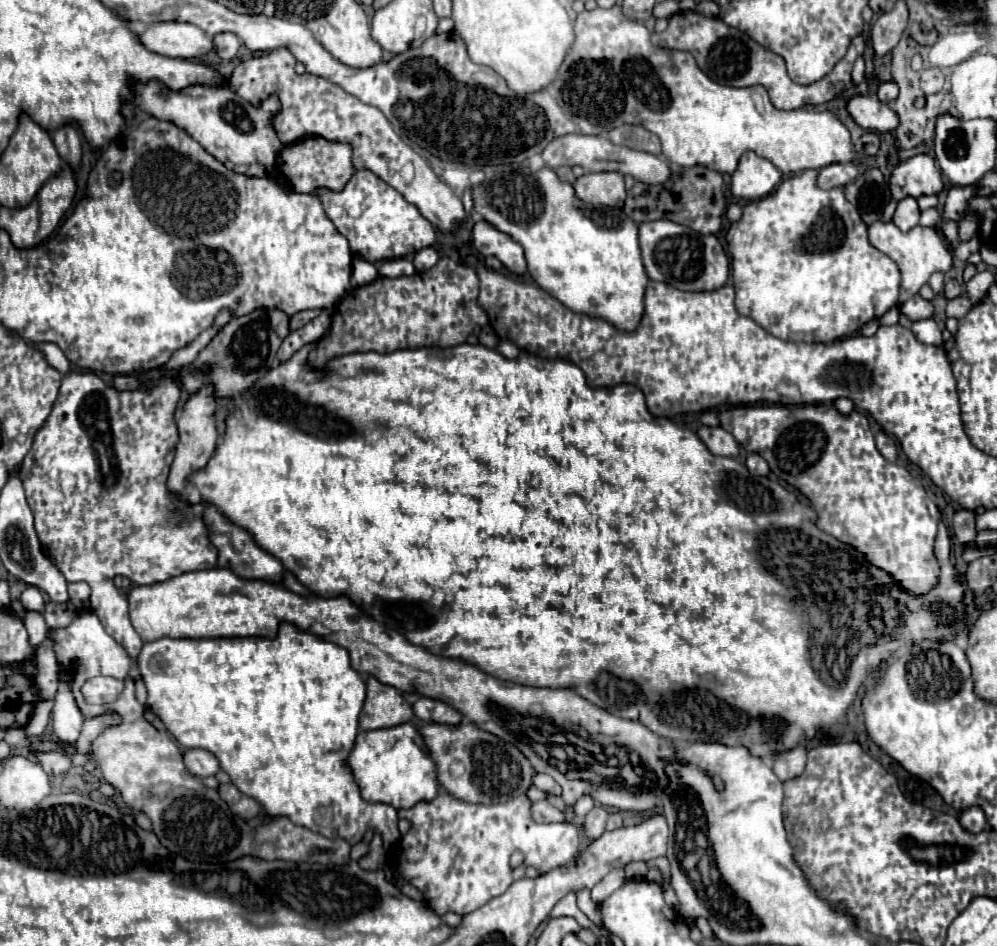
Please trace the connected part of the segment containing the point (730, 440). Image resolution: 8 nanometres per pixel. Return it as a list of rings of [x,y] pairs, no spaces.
[[[701,426],[697,430],[697,436],[717,456],[737,456],[739,454],[739,444],[735,446],[735,438],[729,432],[725,432],[721,426],[715,426],[715,428]]]

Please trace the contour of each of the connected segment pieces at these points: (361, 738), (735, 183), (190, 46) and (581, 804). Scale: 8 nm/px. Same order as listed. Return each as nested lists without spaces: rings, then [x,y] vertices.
[[[413,722],[385,730],[359,730],[355,748],[349,756],[349,766],[361,788],[361,796],[367,802],[385,802],[397,810],[413,808],[421,800],[431,802],[437,798],[441,788],[437,780],[437,764],[425,748],[419,726]]]
[[[745,152],[739,158],[739,166],[731,176],[731,192],[737,198],[757,200],[775,190],[781,182],[781,172],[755,152]]]
[[[159,22],[145,30],[139,40],[151,50],[173,58],[201,58],[213,50],[213,38],[193,24]]]
[[[581,796],[575,804],[573,804],[573,812],[575,812],[575,816],[581,820],[589,810],[593,808],[593,800],[589,798],[589,796]]]

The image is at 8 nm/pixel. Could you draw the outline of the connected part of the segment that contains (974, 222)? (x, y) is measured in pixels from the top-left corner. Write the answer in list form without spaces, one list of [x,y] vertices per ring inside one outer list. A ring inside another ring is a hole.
[[[969,212],[961,222],[959,222],[959,240],[969,240],[977,234],[979,230],[979,220],[981,216],[975,212]]]

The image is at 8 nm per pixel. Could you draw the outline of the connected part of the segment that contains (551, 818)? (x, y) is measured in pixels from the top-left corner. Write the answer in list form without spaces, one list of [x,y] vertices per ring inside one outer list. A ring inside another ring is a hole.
[[[549,800],[535,802],[531,808],[531,814],[537,822],[563,822],[565,820],[565,814],[559,808],[555,808]]]

